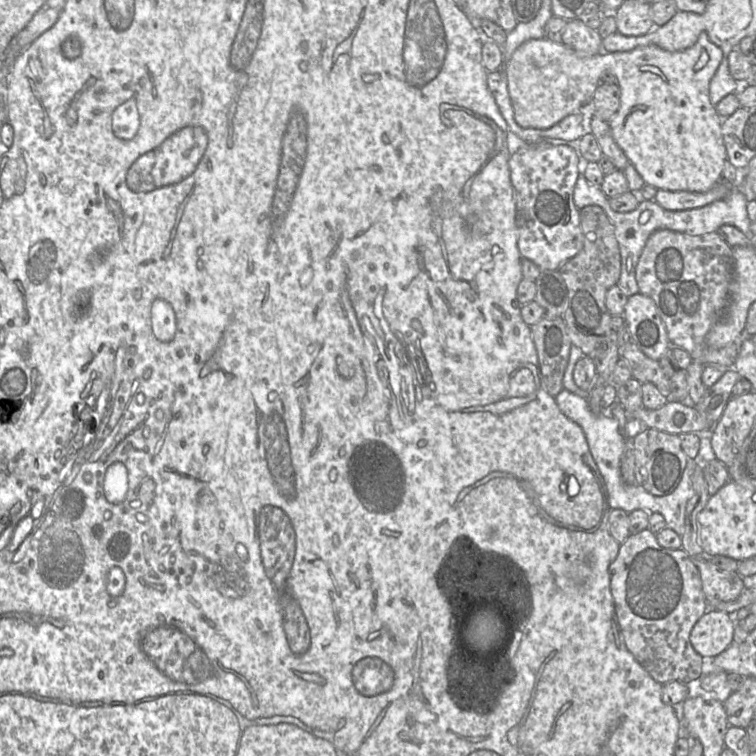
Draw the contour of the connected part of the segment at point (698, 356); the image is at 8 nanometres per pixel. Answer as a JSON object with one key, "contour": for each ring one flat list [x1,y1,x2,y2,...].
{"contour":[[667,229,648,238,636,266,639,292,653,299,663,320,670,346,683,348,692,361,733,369,741,346,748,337,744,331,722,348,707,346,705,337,728,305,734,274,733,249,717,233,689,235]]}

